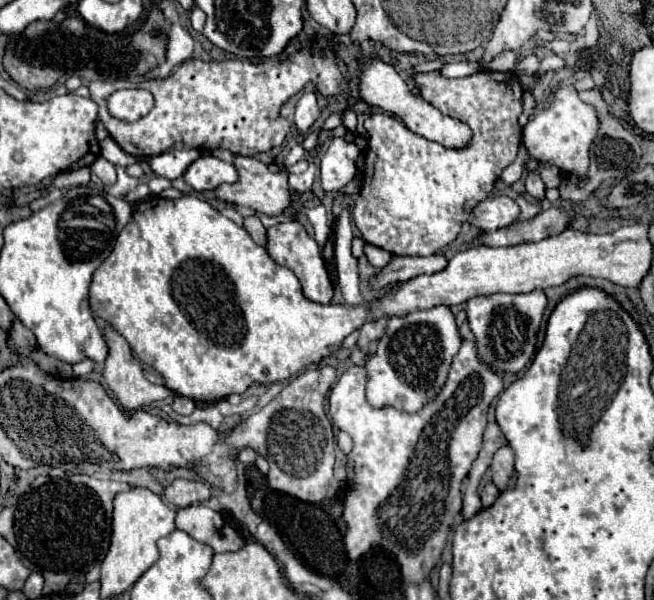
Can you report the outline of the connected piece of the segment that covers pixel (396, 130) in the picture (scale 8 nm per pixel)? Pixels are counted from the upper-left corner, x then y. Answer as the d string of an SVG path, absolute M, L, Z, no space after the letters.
M426 72L418 74L412 84L418 86L422 98L436 106L440 112L446 112L448 116L470 124L474 140L470 142L470 148L462 148L462 152L458 152L414 136L414 132L410 132L404 124L396 122L388 114L370 114L364 122L364 128L368 132L368 148L364 152L364 180L352 210L352 220L366 244L388 250L394 256L432 256L434 250L442 250L456 240L462 224L470 218L472 210L488 198L502 170L514 162L518 146L522 144L522 128L518 124L518 116L522 112L524 90L516 76L504 72L476 72L466 78L452 80L440 76L440 72Z

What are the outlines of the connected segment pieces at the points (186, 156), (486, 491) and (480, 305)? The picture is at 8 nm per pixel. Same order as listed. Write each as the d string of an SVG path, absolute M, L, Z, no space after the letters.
M170 150L170 152L164 152L164 154L152 156L150 158L150 168L158 176L172 182L176 178L182 178L184 172L188 170L188 166L198 158L200 158L198 150Z
M486 484L480 492L480 498L482 498L482 506L488 508L498 498L498 488L494 484Z
M534 290L528 294L490 294L476 296L466 302L468 326L474 332L478 358L496 374L516 374L522 372L536 354L540 322L544 310L548 306L548 298L542 290Z

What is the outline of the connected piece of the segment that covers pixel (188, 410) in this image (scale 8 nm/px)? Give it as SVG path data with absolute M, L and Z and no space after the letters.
M174 398L174 402L172 402L172 410L176 412L176 414L192 414L194 410L196 410L196 404L192 398Z

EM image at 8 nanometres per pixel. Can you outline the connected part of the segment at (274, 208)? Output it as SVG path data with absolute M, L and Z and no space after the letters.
M236 156L236 168L240 172L240 180L238 180L238 184L218 186L216 194L220 200L226 200L236 206L252 208L254 212L264 214L264 216L280 216L290 206L292 196L290 196L286 174L272 174L264 162L260 162L256 158L248 158L248 156Z

